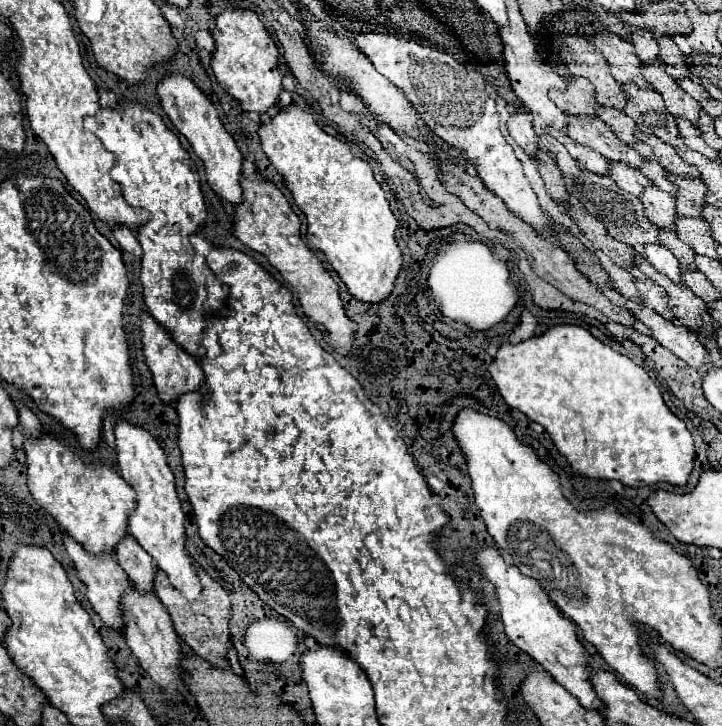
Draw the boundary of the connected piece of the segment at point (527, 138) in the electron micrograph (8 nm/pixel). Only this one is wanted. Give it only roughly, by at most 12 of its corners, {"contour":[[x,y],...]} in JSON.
{"contour":[[515,112],[509,134],[535,158],[541,144],[527,112]]}

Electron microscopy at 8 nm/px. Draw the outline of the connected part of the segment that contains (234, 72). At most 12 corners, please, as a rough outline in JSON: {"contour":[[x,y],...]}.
{"contour":[[225,8],[211,68],[249,112],[279,98],[279,50],[261,16]]}

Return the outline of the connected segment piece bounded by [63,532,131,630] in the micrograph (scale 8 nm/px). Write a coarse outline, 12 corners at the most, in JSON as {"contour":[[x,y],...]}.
{"contour":[[63,532],[79,580],[101,620],[123,628],[131,584],[111,554],[91,556]]}

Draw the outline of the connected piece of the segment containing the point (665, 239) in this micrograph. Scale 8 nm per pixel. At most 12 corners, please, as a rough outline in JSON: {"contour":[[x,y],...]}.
{"contour":[[667,228],[659,238],[677,256],[681,270],[695,270],[695,252]]}

